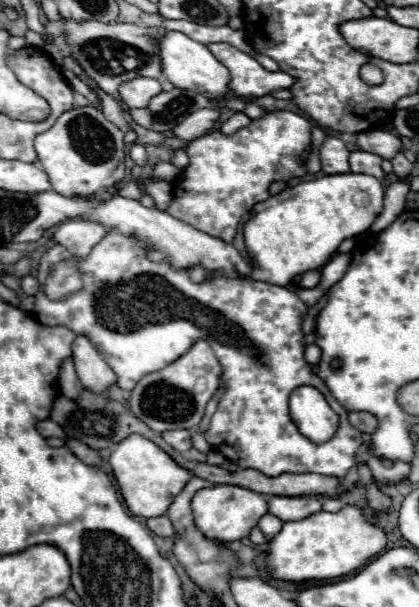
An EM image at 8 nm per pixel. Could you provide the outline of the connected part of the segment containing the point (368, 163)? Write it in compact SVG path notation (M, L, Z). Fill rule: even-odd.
M354 150L350 154L350 172L370 174L370 176L378 178L380 182L384 182L384 172L382 172L380 162L382 162L382 158L376 154L370 154L364 150Z

